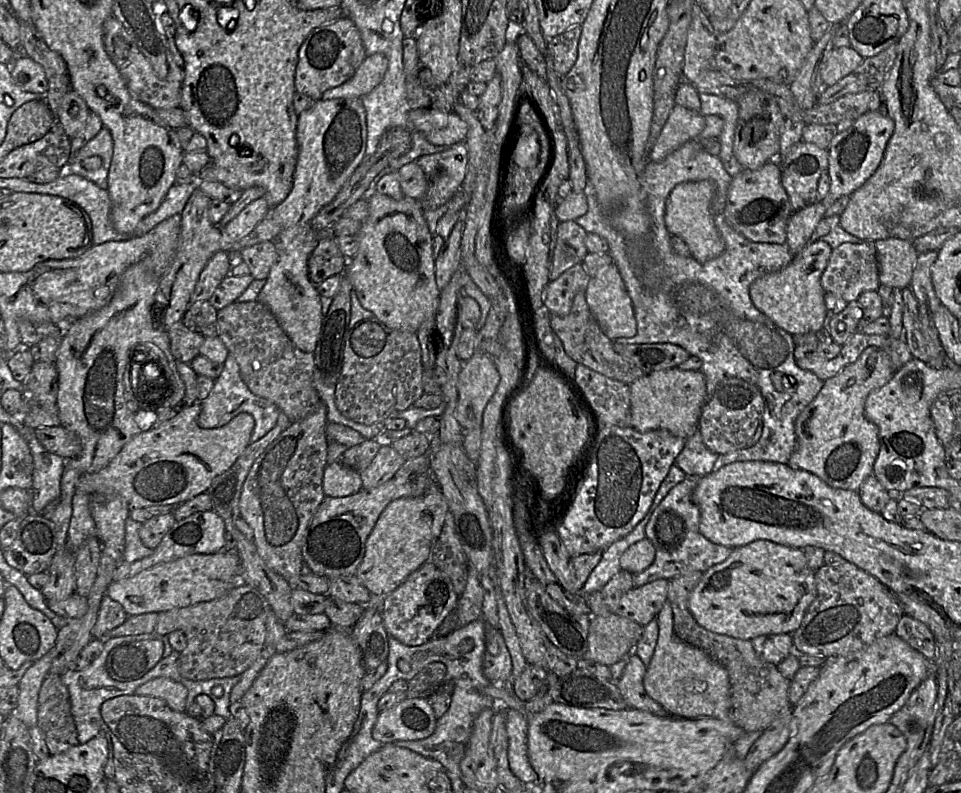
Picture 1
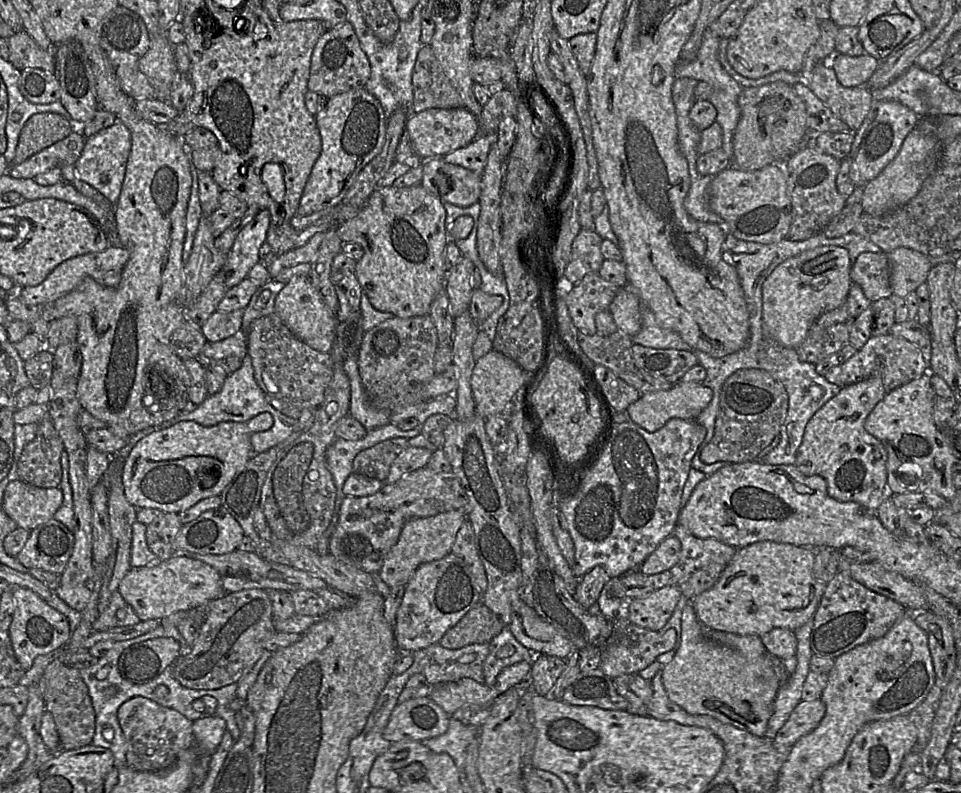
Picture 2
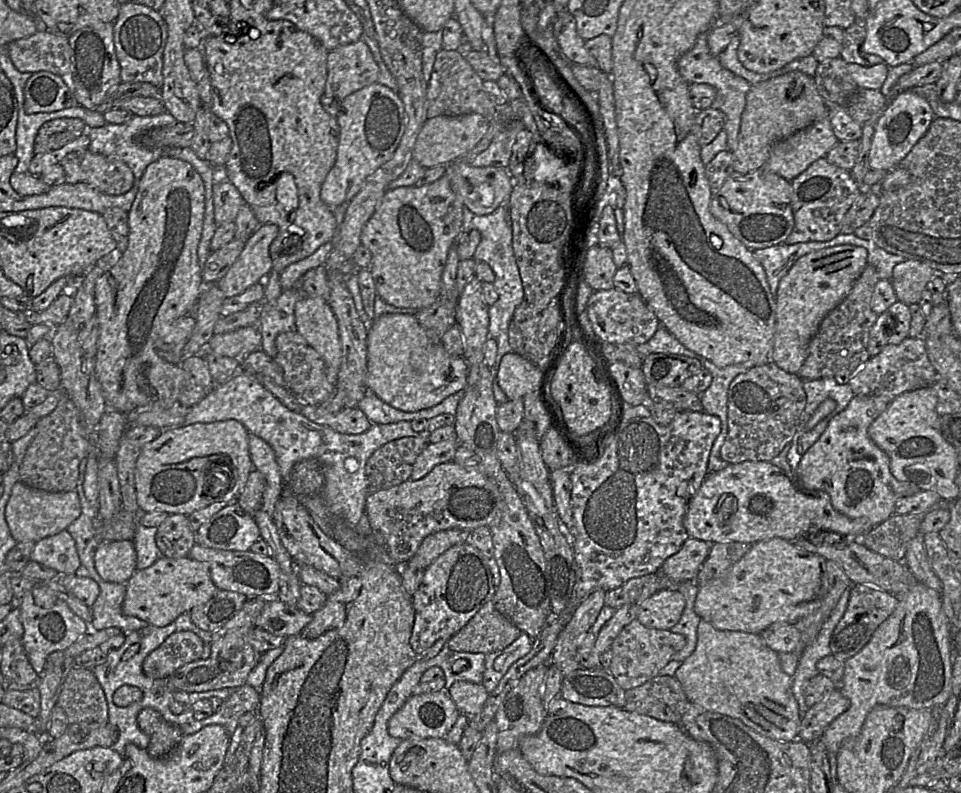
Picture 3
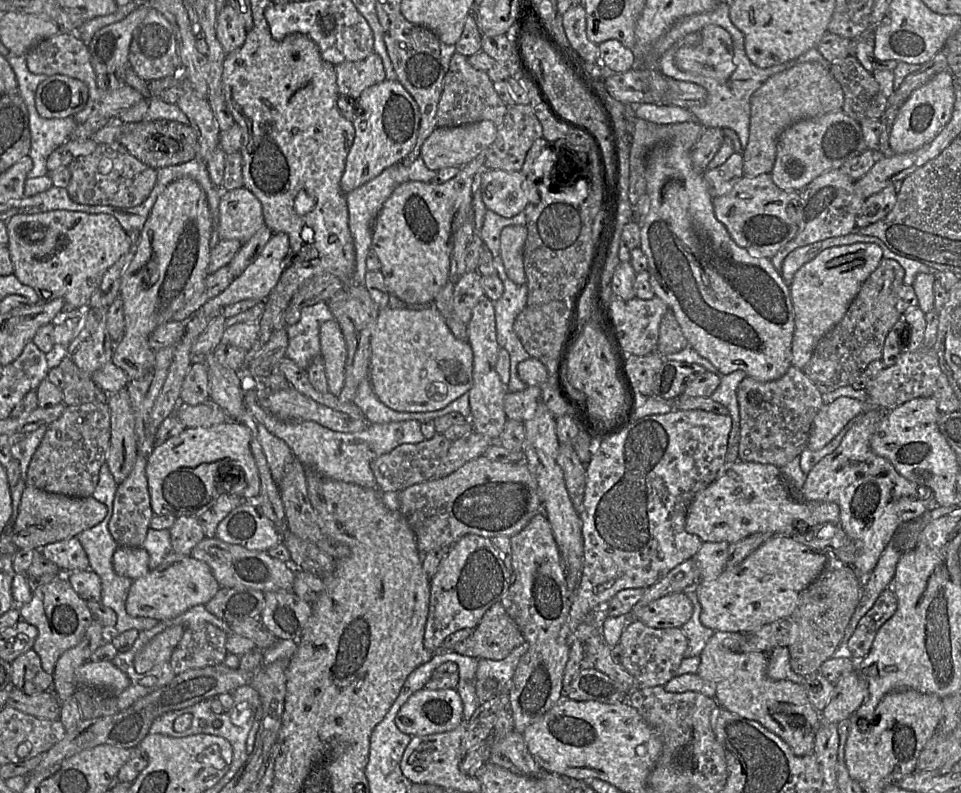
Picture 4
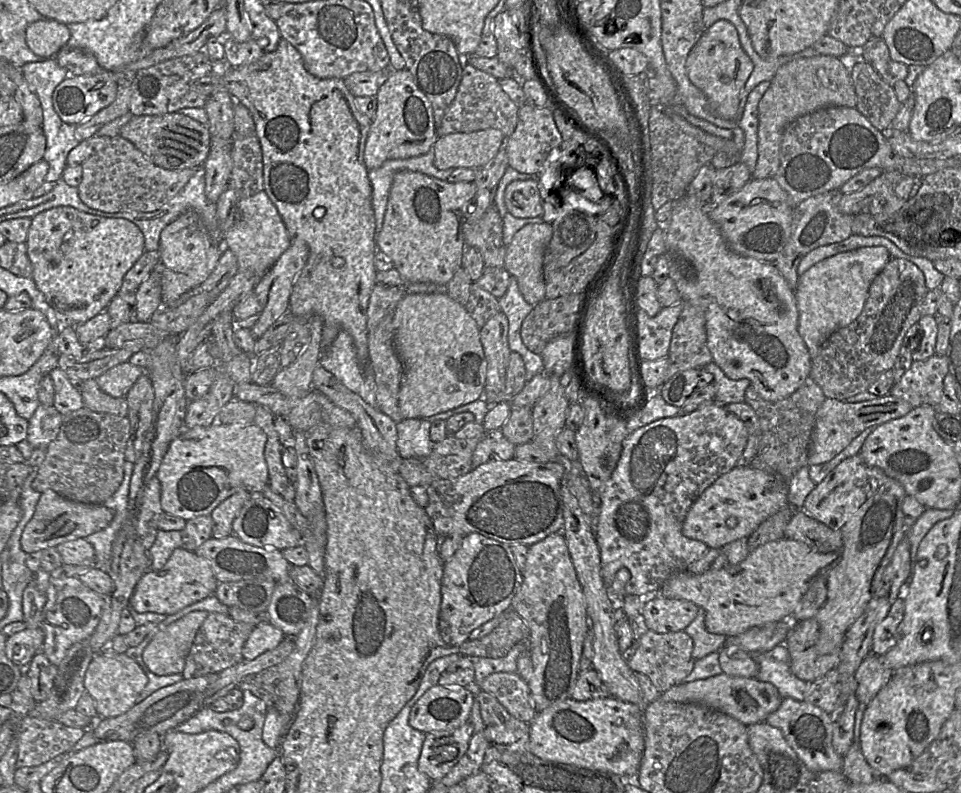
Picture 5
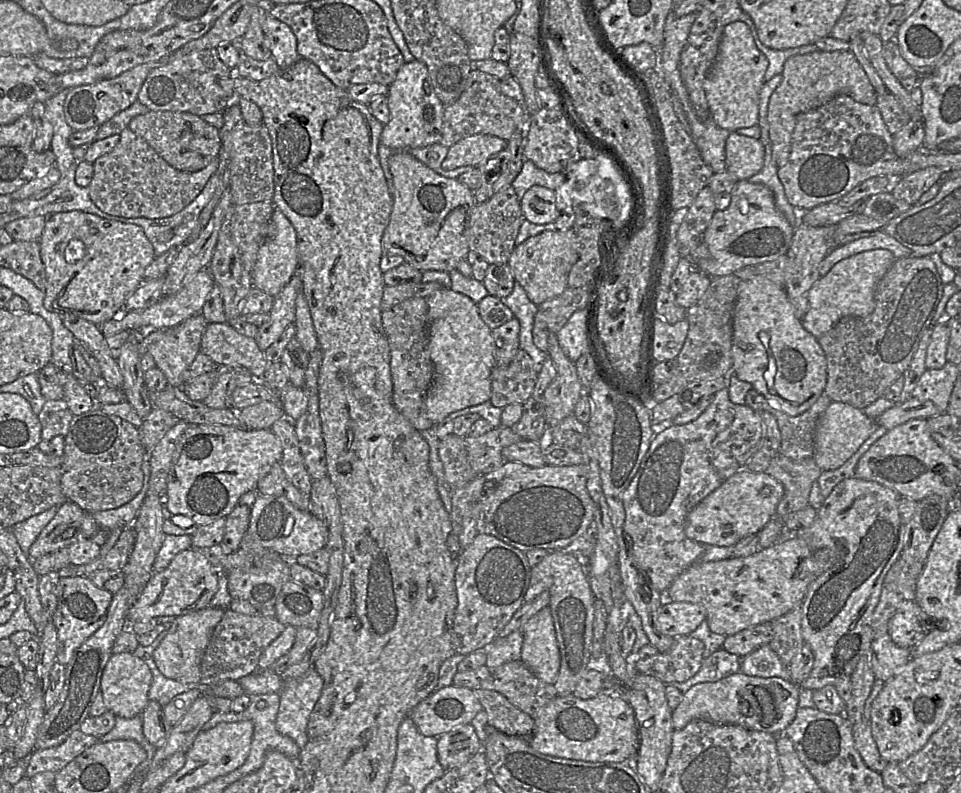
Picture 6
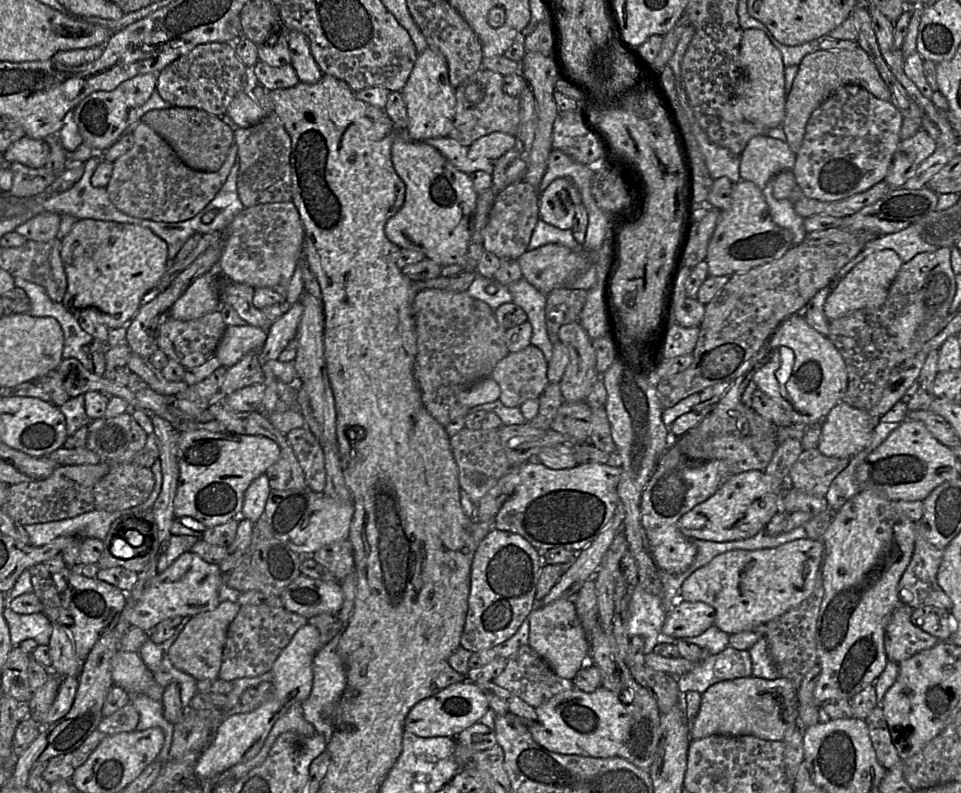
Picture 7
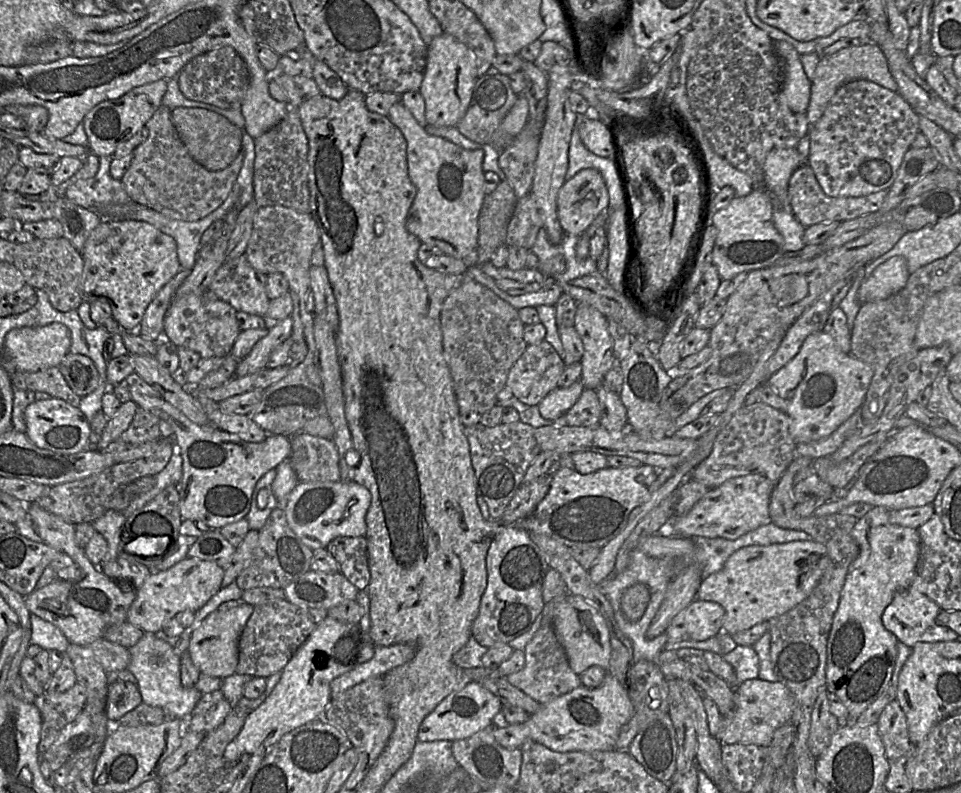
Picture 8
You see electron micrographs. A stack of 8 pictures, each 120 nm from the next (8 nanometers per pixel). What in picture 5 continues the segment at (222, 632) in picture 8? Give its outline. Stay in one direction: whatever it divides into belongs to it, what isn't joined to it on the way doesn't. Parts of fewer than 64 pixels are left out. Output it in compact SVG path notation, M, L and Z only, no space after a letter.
M195 611L163 627L145 647L142 658L156 675L181 674L195 636L208 617L207 611Z

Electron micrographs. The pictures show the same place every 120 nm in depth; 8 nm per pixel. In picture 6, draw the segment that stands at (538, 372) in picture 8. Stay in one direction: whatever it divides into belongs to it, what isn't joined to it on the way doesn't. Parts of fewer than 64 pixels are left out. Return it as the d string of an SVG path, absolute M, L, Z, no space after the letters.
M520 349L507 366L493 368L490 402L499 408L524 403L532 396L538 374L530 355Z

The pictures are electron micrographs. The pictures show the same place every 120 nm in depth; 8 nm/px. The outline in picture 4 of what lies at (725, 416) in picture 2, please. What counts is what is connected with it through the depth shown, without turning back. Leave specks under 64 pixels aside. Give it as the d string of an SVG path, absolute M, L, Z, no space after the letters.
M791 366L777 380L759 381L746 376L737 387L740 415L738 458L740 461L771 464L782 468L807 447L813 420L823 407L822 393L803 369Z

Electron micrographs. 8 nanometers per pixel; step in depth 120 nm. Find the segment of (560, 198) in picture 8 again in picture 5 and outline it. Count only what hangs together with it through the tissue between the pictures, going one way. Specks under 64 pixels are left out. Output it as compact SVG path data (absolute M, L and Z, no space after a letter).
M536 179L516 180L505 189L507 211L517 218L539 217L543 214L543 201Z

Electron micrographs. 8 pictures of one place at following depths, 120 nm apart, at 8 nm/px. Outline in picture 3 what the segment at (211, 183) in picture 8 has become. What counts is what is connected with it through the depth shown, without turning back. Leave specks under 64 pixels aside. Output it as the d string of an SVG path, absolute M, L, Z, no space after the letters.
M88 150L67 154L60 165L66 183L86 183L107 195L121 195L135 186L133 172L124 162Z

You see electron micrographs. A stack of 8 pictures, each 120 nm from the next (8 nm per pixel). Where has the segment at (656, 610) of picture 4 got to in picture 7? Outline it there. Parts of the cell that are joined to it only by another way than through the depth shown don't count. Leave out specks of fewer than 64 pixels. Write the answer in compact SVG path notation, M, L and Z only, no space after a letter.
M677 601L661 627L663 637L687 638L701 635L714 625L715 609L704 602Z

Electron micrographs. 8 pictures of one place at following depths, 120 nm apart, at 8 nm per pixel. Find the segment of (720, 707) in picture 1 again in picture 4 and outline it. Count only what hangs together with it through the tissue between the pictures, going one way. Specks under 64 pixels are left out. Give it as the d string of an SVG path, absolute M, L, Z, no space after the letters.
M715 631L699 656L700 664L696 674L714 686L714 698L721 708L759 722L782 738L797 756L813 753L815 735L821 726L820 711L811 705L802 684L789 680L772 680L767 676L768 654L753 651L747 643L747 633Z

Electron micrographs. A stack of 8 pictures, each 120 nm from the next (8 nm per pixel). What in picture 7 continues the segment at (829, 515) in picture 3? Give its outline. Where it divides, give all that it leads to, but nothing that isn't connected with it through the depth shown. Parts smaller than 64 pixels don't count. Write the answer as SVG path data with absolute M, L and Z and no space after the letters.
M747 470L732 475L712 496L683 514L677 521L677 527L689 539L726 542L752 537L762 531L781 509L784 488L784 481L764 471Z

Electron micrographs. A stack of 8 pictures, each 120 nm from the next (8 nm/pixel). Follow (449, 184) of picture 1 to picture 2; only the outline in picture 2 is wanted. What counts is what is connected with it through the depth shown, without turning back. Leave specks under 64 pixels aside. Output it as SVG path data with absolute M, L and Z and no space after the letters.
M497 135L476 136L467 146L446 154L442 159L470 171L482 173L491 146L497 141Z

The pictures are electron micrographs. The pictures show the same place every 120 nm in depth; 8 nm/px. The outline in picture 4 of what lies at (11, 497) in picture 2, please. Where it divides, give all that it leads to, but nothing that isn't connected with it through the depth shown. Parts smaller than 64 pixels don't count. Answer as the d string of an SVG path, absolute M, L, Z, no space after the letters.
M26 485L13 527L13 542L18 549L40 550L47 544L76 537L101 523L112 509L91 497L69 497Z

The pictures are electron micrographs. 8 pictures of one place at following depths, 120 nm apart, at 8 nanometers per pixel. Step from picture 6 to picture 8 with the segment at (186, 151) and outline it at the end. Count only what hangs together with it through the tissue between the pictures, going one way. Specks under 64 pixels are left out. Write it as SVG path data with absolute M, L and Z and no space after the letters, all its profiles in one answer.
M196 107L171 109L172 122L191 157L210 171L227 168L242 150L243 129L221 114Z

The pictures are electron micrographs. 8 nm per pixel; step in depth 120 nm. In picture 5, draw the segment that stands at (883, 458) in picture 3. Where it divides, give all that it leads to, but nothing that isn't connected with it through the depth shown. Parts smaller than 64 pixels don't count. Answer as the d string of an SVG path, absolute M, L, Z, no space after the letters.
M857 454L841 461L807 496L803 510L815 520L840 531L843 541L837 562L811 581L790 619L790 622L795 622L813 618L818 622L818 654L840 652L846 632L861 616L879 588L884 570L899 542L905 538L905 515L902 512L905 495L906 492L898 481L887 476L880 468L867 466L860 454Z

